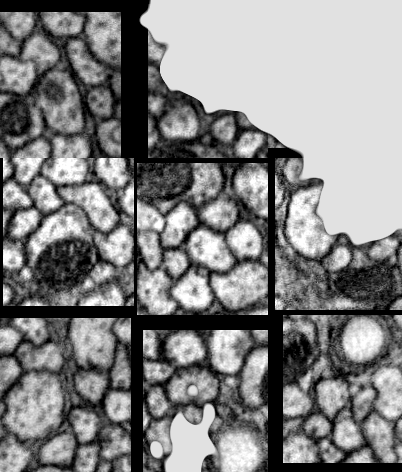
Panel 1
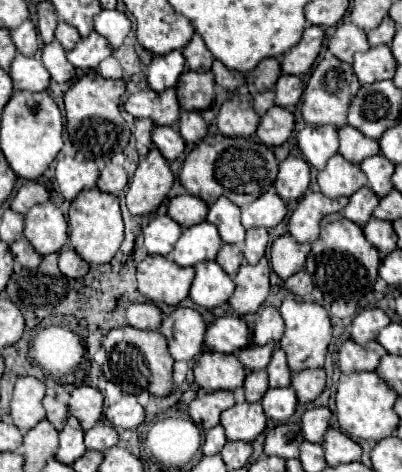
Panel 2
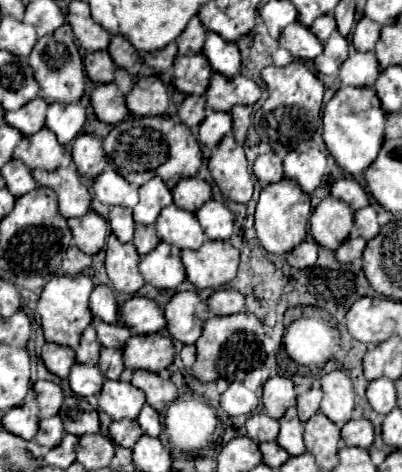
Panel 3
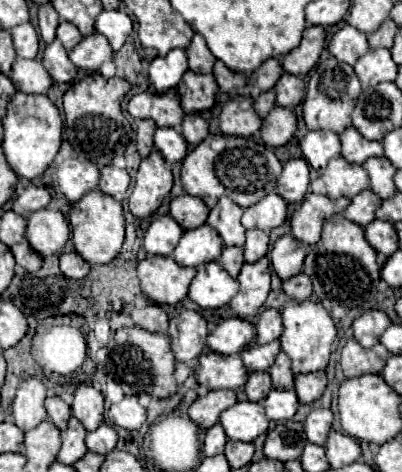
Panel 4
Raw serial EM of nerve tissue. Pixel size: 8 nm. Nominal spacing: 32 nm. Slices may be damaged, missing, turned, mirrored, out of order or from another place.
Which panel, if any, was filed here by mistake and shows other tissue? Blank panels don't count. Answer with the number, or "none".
none

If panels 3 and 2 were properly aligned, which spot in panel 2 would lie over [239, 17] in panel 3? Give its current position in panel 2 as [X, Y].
[153, 31]

